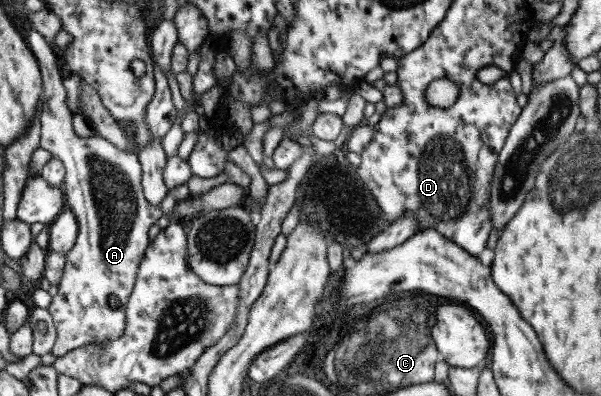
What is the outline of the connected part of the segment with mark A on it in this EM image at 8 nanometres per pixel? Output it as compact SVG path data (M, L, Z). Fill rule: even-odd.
M33 28L28 32L27 46L37 61L41 74L42 108L40 115L39 147L58 158L65 169L62 191L65 196L65 206L76 220L77 234L74 245L65 255L63 268L57 292L50 298L46 311L52 318L56 341L51 347L51 353L64 355L73 349L86 344L102 344L120 338L126 325L125 307L132 291L138 264L142 259L150 236L155 229L155 221L161 216L156 206L150 206L143 197L141 186L141 167L135 153L122 151L97 134L90 138L80 139L71 125L71 111L64 103L65 89L62 86L63 72L57 59L42 35Z

